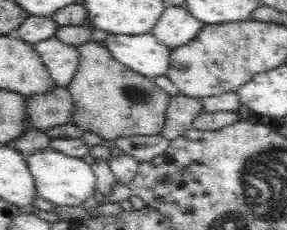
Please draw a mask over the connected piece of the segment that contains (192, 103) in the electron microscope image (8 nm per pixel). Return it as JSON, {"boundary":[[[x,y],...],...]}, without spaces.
{"boundary":[[[182,93],[171,97],[160,135],[170,141],[180,137],[185,134],[185,131],[193,129],[193,120],[201,113],[205,112],[200,100],[187,97]]]}

